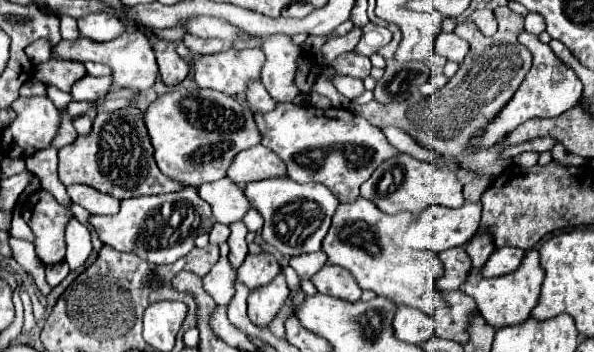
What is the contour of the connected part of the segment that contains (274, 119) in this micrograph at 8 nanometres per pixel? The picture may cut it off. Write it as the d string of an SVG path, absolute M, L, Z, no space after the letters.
M278 103L274 111L264 113L254 117L256 125L262 129L262 145L268 147L270 151L274 151L288 167L288 177L296 183L322 183L328 189L332 189L332 193L340 199L340 201L350 201L350 193L352 187L360 187L378 165L382 165L384 161L398 157L400 151L394 149L384 133L370 125L364 117L346 111L346 109L316 109L312 105L292 105L292 103Z

